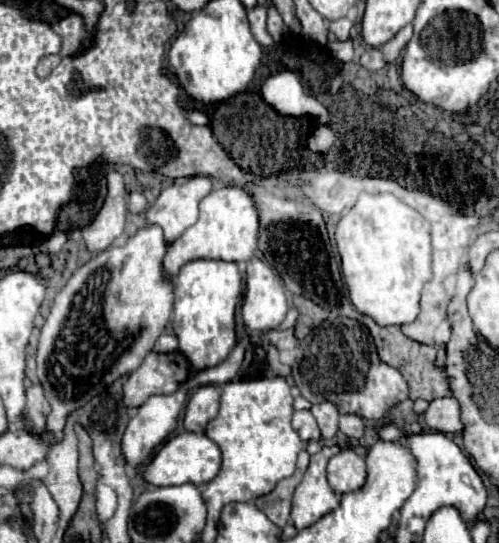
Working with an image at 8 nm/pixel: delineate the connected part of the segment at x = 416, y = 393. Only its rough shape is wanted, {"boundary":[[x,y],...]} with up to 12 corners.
{"boundary":[[353,312],[375,338],[381,362],[397,368],[411,400],[451,394],[433,368],[435,348]]}

